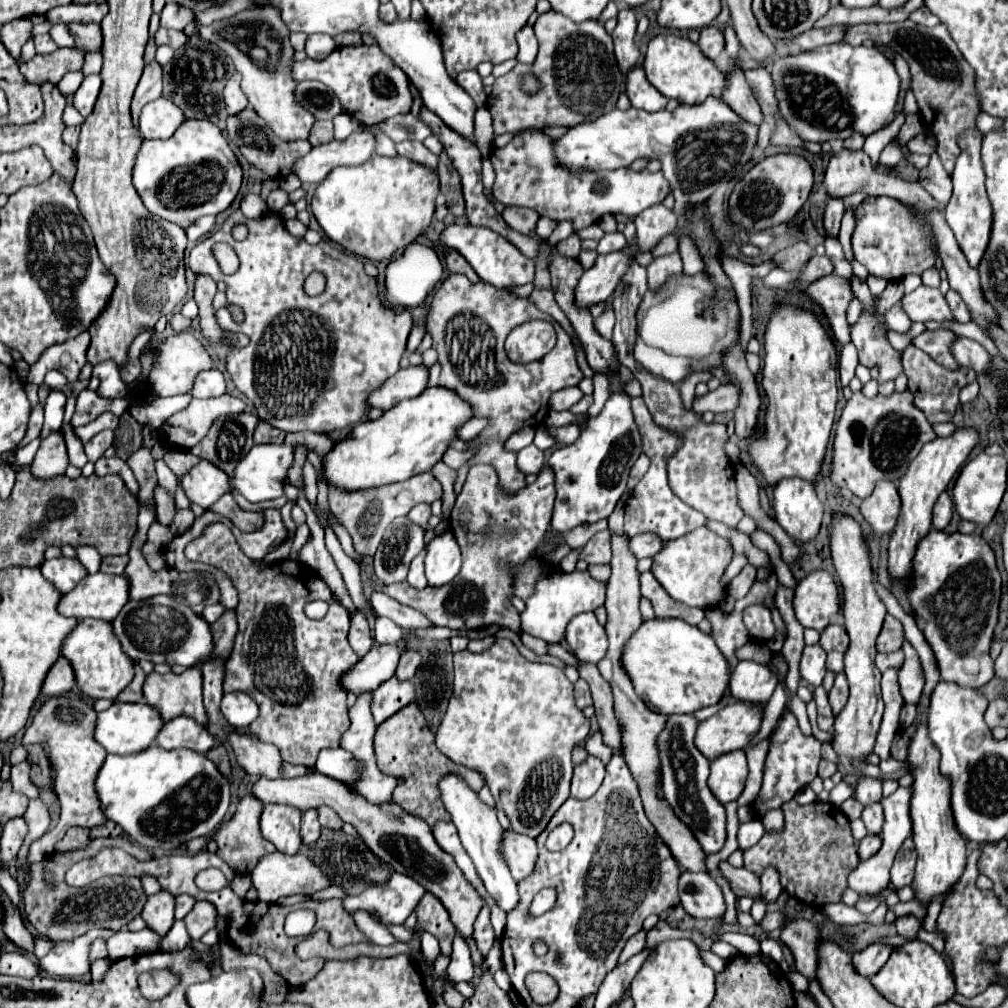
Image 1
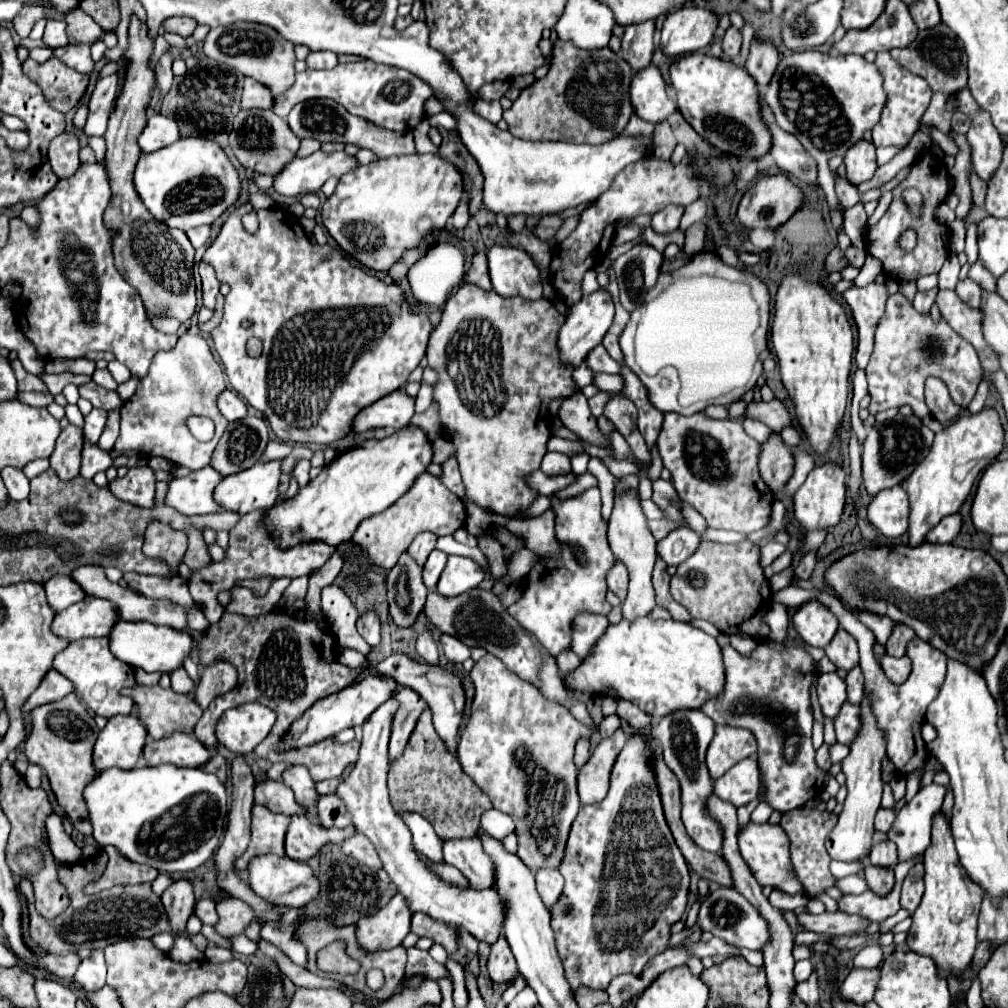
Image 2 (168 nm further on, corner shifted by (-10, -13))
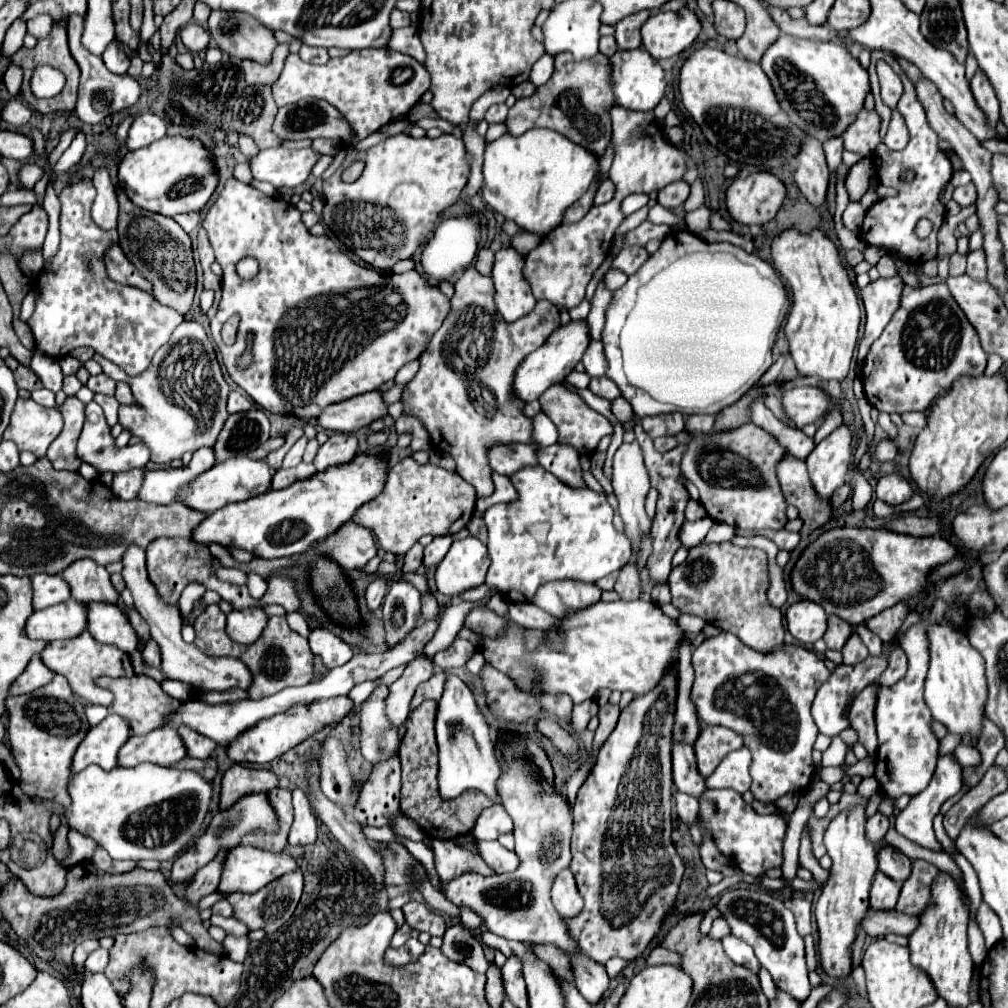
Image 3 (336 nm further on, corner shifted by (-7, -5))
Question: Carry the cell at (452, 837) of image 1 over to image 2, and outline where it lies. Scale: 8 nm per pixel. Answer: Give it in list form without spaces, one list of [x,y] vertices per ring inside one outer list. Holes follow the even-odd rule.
[[[476,838],[444,842],[442,854],[448,864],[456,866],[466,876],[472,888],[484,890],[492,886],[492,864],[480,850],[480,842],[476,842]]]

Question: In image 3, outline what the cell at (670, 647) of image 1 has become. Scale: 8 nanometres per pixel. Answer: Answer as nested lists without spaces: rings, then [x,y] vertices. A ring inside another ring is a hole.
[[[599,600],[583,610],[569,610],[565,618],[559,618],[557,622],[559,626],[545,630],[545,638],[535,650],[527,650],[525,636],[523,636],[525,628],[507,618],[507,630],[497,638],[485,638],[481,652],[489,666],[507,674],[523,692],[533,694],[533,696],[561,692],[561,694],[569,694],[575,704],[589,700],[601,688],[619,690],[619,692],[631,690],[635,694],[645,694],[653,686],[657,686],[657,682],[661,680],[665,670],[669,670],[669,666],[677,664],[677,646],[683,632],[679,630],[677,622],[667,618],[661,612],[661,608],[655,606],[653,602],[643,602],[643,600],[603,602]]]

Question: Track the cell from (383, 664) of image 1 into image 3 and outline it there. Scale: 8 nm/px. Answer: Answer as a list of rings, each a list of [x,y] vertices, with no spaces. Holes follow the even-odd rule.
[[[347,696],[345,698],[331,698],[325,702],[313,702],[313,706],[295,706],[293,710],[273,714],[269,718],[259,720],[255,726],[241,732],[233,742],[229,742],[225,752],[233,762],[239,762],[239,764],[243,764],[243,762],[253,762],[253,764],[271,762],[273,758],[285,754],[287,750],[291,750],[293,746],[297,746],[299,742],[309,738],[311,734],[319,732],[323,726],[333,724],[333,722],[341,722],[351,712],[351,708],[353,708],[353,704]]]

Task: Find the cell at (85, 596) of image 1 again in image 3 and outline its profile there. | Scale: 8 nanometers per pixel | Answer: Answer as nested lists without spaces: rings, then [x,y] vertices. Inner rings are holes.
[[[69,598],[45,610],[37,610],[25,624],[25,636],[31,640],[75,638],[85,630],[85,604]]]

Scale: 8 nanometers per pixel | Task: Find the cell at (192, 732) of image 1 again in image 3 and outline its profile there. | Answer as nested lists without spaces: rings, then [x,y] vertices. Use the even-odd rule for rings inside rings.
[[[157,728],[145,736],[131,736],[117,754],[117,764],[123,768],[151,762],[159,766],[173,766],[185,758],[185,744],[175,730]]]

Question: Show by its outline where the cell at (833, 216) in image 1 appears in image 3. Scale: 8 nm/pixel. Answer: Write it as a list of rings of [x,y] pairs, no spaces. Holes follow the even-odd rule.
[[[837,136],[837,138],[829,138],[823,142],[823,150],[825,150],[825,156],[827,156],[827,162],[829,162],[829,168],[831,170],[837,170],[837,166],[841,164],[841,154],[843,154],[843,138]]]

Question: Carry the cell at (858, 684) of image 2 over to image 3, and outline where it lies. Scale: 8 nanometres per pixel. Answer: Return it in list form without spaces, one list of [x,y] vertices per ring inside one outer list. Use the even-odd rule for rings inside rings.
[[[853,632],[849,636],[849,640],[845,642],[845,648],[841,650],[843,652],[843,664],[855,664],[855,662],[863,662],[869,652],[867,652],[867,646],[861,642],[859,634]]]

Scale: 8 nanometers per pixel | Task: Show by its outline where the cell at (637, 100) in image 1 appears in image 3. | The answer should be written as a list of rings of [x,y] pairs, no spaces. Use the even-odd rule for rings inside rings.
[[[629,50],[629,52],[621,52],[621,56],[617,56],[617,52],[611,56],[611,84],[613,84],[613,94],[615,94],[615,104],[623,106],[627,110],[653,110],[659,100],[665,94],[665,72],[661,68],[661,64],[645,54],[645,50]]]

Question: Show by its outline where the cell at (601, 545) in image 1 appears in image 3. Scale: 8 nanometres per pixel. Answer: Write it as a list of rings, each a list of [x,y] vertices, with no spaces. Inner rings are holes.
[[[627,564],[625,568],[621,568],[615,592],[621,596],[621,600],[637,600],[641,596],[641,578],[635,566]]]

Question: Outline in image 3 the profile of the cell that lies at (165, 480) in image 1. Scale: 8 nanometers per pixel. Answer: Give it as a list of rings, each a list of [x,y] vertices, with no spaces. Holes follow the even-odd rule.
[[[253,572],[249,574],[249,584],[247,584],[247,586],[249,586],[249,594],[251,594],[255,600],[257,600],[257,598],[261,600],[263,594],[267,592],[267,582],[265,582],[261,576],[253,574]]]

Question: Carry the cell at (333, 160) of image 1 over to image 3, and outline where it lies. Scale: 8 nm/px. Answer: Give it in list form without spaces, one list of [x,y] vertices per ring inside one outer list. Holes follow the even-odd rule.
[[[267,148],[251,158],[249,166],[255,180],[271,182],[279,188],[295,188],[303,184],[319,160],[319,154],[311,148],[307,150],[287,150],[287,148]]]

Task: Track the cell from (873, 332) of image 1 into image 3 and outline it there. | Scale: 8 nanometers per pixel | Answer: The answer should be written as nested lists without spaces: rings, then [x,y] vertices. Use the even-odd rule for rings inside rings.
[[[905,286],[905,294],[901,298],[901,308],[891,318],[883,334],[871,344],[871,350],[863,362],[863,388],[871,406],[883,412],[925,412],[931,402],[947,392],[953,382],[961,376],[981,376],[987,366],[987,354],[981,348],[979,334],[957,306],[947,286],[927,286],[927,288],[911,288]]]

